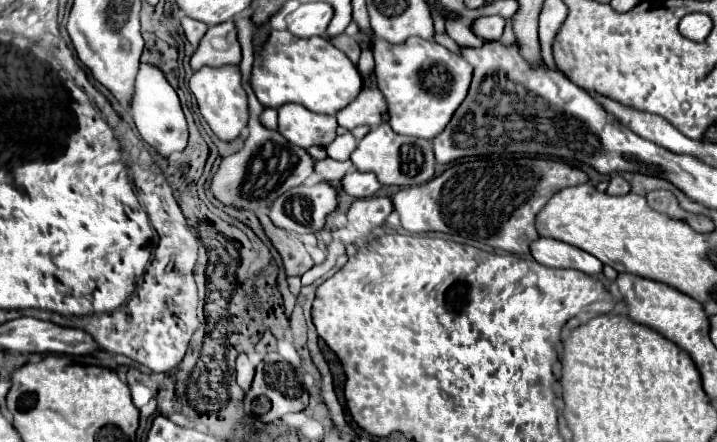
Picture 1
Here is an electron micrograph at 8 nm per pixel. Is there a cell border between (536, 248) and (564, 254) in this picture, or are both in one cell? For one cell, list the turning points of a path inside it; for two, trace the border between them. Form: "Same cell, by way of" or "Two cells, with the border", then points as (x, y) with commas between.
Same cell, by way of (550, 251)

